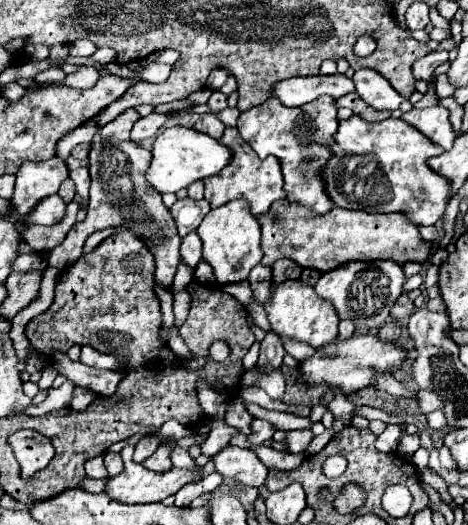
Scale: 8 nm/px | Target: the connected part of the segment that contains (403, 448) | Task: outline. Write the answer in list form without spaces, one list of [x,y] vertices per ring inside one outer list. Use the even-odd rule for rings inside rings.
[[[397,425],[399,429],[401,429],[401,437],[399,437],[399,445],[397,445],[397,453],[399,455],[407,455],[407,457],[411,457],[421,445],[419,445],[419,435],[409,435],[407,431],[405,431],[405,427],[403,425]]]

